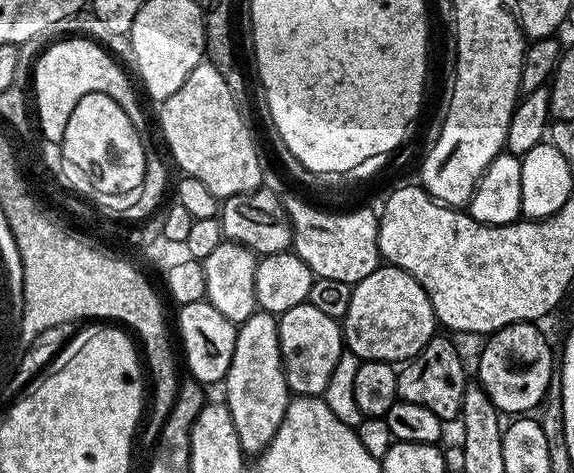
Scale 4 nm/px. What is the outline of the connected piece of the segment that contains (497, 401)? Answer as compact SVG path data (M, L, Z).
M536 323L512 324L492 333L477 360L477 376L481 388L490 396L491 402L501 414L529 414L533 407L540 405L555 380L555 352L549 349L549 340L540 332Z

